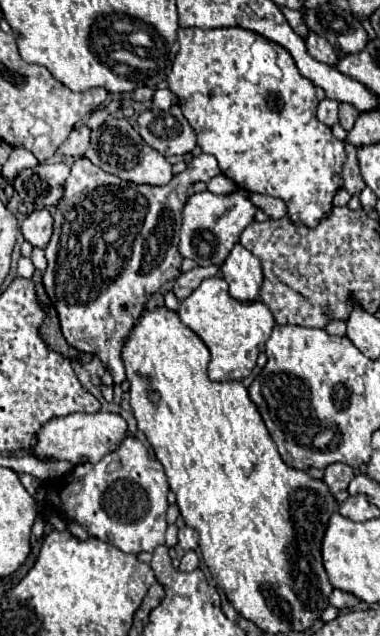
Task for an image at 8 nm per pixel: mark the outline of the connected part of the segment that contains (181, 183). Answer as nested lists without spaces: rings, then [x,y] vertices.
[[[197,155],[187,165],[183,173],[173,175],[167,185],[137,185],[131,181],[123,181],[117,175],[105,173],[95,167],[87,157],[79,157],[65,183],[63,199],[59,199],[55,207],[55,225],[53,237],[45,247],[47,269],[43,271],[43,287],[57,309],[59,325],[67,343],[79,351],[97,353],[103,361],[105,369],[111,371],[115,385],[125,381],[125,367],[121,361],[121,347],[129,333],[133,331],[135,321],[145,309],[149,297],[159,291],[167,281],[173,281],[181,273],[179,255],[179,227],[181,227],[181,211],[187,201],[187,191],[197,181],[209,181],[219,175],[221,169],[213,155]]]

